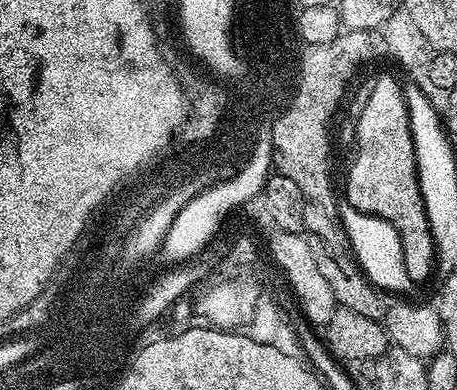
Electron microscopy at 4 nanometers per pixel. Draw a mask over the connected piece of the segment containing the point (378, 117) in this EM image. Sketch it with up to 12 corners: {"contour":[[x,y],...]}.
{"contour":[[401,80],[378,81],[346,203],[389,222],[410,281],[436,267]]}

